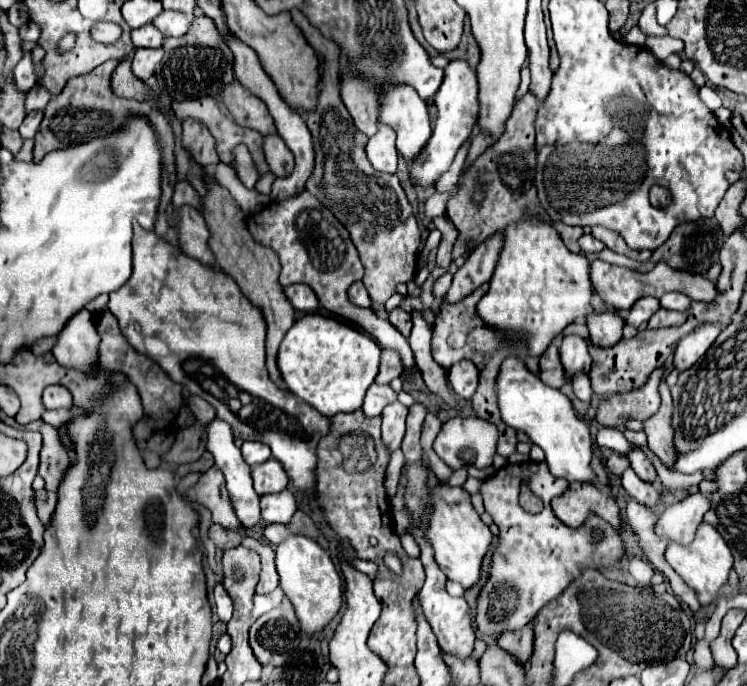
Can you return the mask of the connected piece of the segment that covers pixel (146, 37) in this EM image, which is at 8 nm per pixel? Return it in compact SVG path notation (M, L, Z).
M143 25L139 29L131 31L131 39L135 47L161 47L163 45L163 35L155 25Z

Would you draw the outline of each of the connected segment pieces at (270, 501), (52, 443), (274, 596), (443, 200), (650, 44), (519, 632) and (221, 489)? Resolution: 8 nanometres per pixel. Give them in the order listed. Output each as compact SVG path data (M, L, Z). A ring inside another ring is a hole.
M289 489L271 495L261 495L261 517L267 525L289 523L295 511L297 511L295 495Z
M31 421L25 425L25 429L33 429L43 435L39 475L45 479L45 489L51 493L57 493L67 469L75 461L75 455L71 455L69 451L63 449L55 427L51 427L43 421Z
M277 589L277 591L269 593L269 595L257 595L257 597L255 597L253 617L257 619L257 617L261 617L263 613L267 613L267 611L275 609L277 605L281 605L281 601L283 601L283 599L285 599L285 593L283 593L281 589Z
M433 193L433 197L429 197L425 201L425 215L429 219L435 219L439 215L445 215L445 205L447 205L447 199L449 199L451 193L447 195L441 195L441 193Z
M649 37L647 43L645 43L645 47L647 47L659 61L663 61L663 59L665 59L667 55L671 55L671 53L681 53L681 51L683 51L683 41L673 39L673 37L661 37L661 39Z
M533 621L529 625L525 625L523 629L513 629L513 631L505 631L501 633L501 637L497 639L499 647L507 649L509 653L513 653L519 663L525 663L529 659L529 655L533 653L533 641L535 641L535 631L533 631Z
M211 467L205 471L185 495L189 501L207 507L211 511L213 523L221 523L227 529L239 527L237 515L233 513L233 503L229 501L229 493L225 489L225 477L219 469Z

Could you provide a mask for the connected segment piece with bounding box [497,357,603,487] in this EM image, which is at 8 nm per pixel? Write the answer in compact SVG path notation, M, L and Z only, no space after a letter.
M507 357L501 363L501 371L497 377L497 393L499 393L499 409L501 419L519 431L525 431L529 439L545 451L545 463L555 477L563 477L569 483L581 481L595 487L603 487L591 469L591 435L585 421L581 421L571 401L557 389L547 387L537 375L533 375L523 361L517 357Z

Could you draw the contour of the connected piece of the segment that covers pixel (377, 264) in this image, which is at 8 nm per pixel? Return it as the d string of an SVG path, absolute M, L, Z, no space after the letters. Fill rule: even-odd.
M295 7L291 15L293 23L307 35L311 47L315 47L325 59L325 89L319 95L317 107L305 115L305 123L315 145L315 171L305 189L313 193L345 225L345 229L349 229L351 241L365 267L363 285L367 287L373 303L385 303L399 283L407 283L413 277L421 233L397 175L375 171L365 157L365 145L369 139L353 125L353 119L341 101L339 87L343 63L339 45L323 37L301 9Z

